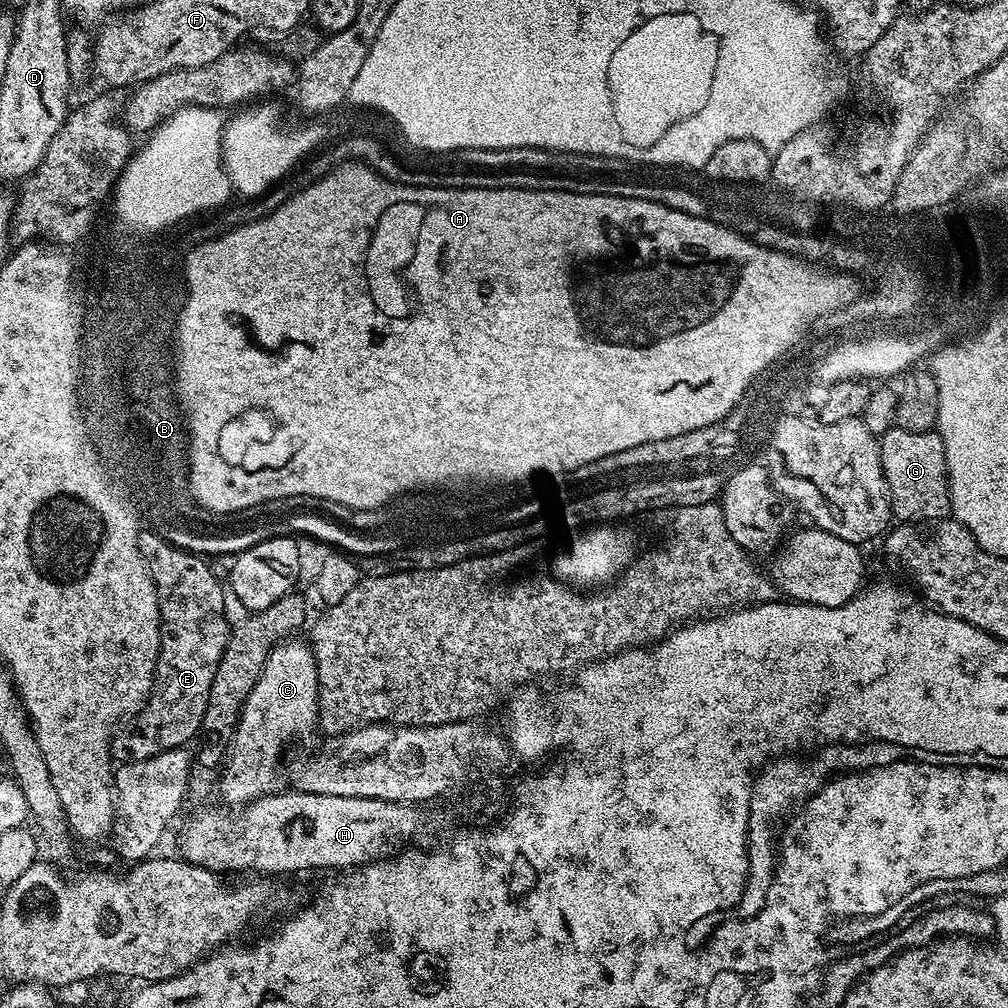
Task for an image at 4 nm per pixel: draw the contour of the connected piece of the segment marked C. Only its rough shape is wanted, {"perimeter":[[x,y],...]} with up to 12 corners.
{"perimeter":[[277,644],[219,773],[225,805],[281,787],[280,751],[317,727],[311,647]]}

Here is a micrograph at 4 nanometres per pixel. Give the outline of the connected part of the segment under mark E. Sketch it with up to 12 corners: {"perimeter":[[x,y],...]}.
{"perimeter":[[140,533],[160,653],[116,762],[201,731],[230,621],[203,555]]}

